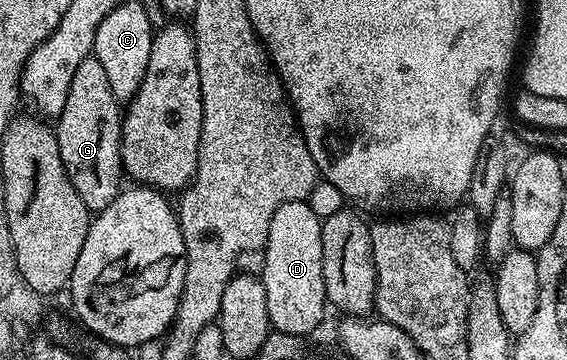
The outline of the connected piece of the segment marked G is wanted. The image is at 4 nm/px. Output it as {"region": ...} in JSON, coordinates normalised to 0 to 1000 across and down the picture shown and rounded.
{"region":[[[162,158],[146,167],[139,192],[132,192],[132,217],[118,258],[118,292],[111,292],[111,314],[97,333],[97,361],[118,492],[160,592],[189,581],[189,569],[196,569],[217,519],[215,328],[215,300],[210,278],[196,258],[196,225],[189,225],[182,181],[175,181],[175,169]]]}

